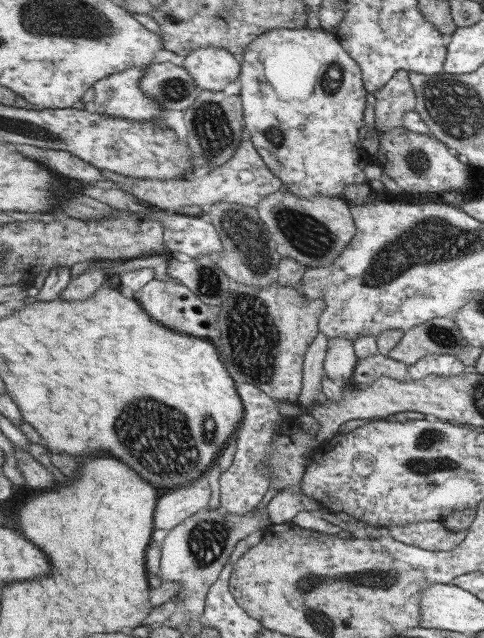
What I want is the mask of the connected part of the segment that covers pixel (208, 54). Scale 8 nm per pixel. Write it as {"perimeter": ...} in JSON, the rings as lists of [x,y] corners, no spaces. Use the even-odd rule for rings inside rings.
{"perimeter":[[[211,46],[191,50],[183,60],[183,68],[191,74],[195,86],[205,92],[223,92],[225,84],[239,76],[235,58],[227,50]]]}

